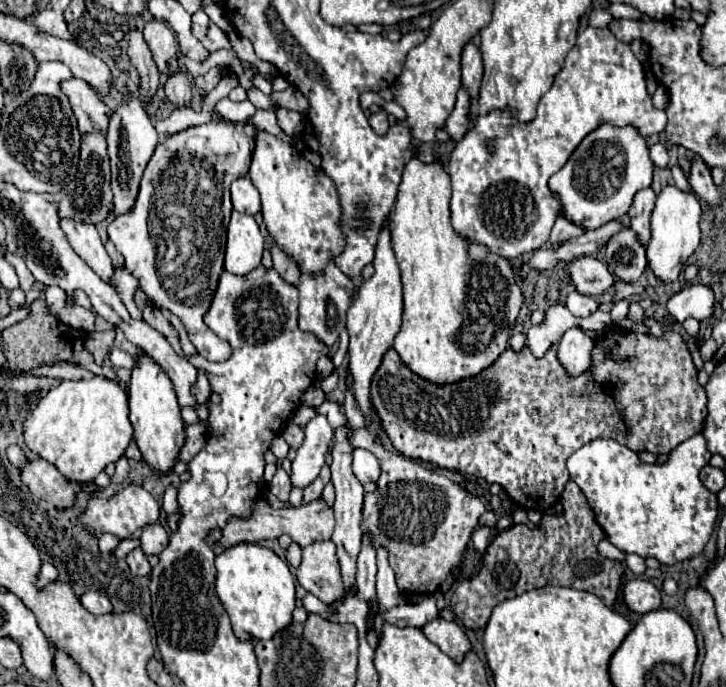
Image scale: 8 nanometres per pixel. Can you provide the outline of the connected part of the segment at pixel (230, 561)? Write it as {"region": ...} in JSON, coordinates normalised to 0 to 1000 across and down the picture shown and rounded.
{"region":[[[326,790],[296,811],[296,825],[296,860],[315,892],[321,918],[329,930],[340,930],[343,924],[351,930],[373,930],[401,907],[401,892],[406,886],[406,843],[398,822],[371,796]]]}

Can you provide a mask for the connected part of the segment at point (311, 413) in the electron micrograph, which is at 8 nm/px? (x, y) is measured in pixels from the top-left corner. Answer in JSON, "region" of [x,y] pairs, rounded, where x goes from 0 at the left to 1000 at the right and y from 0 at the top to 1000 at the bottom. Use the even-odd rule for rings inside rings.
{"region":[[[415,590],[406,601],[404,601],[404,613],[412,619],[412,622],[420,622],[426,613],[428,613],[428,607],[434,607],[434,595],[431,592],[423,592],[423,590]]]}

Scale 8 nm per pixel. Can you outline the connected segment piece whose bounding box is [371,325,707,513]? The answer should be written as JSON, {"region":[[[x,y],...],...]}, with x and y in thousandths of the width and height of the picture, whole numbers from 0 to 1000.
{"region":[[[842,473],[833,488],[828,488],[825,493],[820,493],[822,502],[817,505],[817,537],[811,537],[811,543],[800,543],[800,549],[784,549],[778,543],[778,534],[767,525],[767,499],[762,499],[753,514],[748,520],[737,520],[731,514],[731,508],[723,502],[718,511],[707,511],[704,505],[696,508],[696,514],[690,514],[690,520],[674,534],[668,537],[668,543],[660,543],[657,549],[646,549],[646,555],[629,555],[629,560],[596,560],[594,555],[585,555],[583,549],[574,549],[547,517],[544,508],[536,508],[528,520],[525,534],[519,537],[519,543],[514,546],[511,555],[511,581],[514,590],[525,607],[525,619],[533,630],[533,636],[539,639],[541,651],[566,668],[580,668],[580,671],[591,671],[607,683],[618,683],[618,686],[635,686],[635,689],[649,689],[654,694],[668,697],[671,703],[685,703],[693,709],[693,715],[701,721],[701,726],[723,744],[756,744],[767,729],[770,721],[775,718],[778,703],[784,700],[784,686],[778,680],[778,671],[784,668],[784,662],[789,656],[795,656],[798,651],[803,651],[806,645],[817,642],[817,639],[844,639],[853,642],[855,648],[864,648],[872,656],[894,656],[902,662],[910,659],[924,659],[935,645],[946,642],[949,636],[966,630],[968,624],[968,613],[974,607],[974,575],[971,566],[960,557],[960,537],[952,525],[952,514],[946,508],[944,493],[938,491],[938,485],[933,479],[916,479],[910,491],[899,491],[897,485],[875,485],[875,482],[858,482],[853,473]]]}

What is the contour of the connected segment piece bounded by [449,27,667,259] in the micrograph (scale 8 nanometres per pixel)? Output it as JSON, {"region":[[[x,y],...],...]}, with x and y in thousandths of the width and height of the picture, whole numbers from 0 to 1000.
{"region":[[[809,39],[795,51],[792,68],[781,77],[775,100],[762,112],[762,124],[753,138],[745,141],[740,153],[740,170],[734,176],[718,179],[698,159],[679,159],[671,167],[654,173],[654,182],[638,197],[638,202],[627,211],[618,234],[621,255],[621,322],[632,342],[652,348],[654,354],[671,357],[679,368],[709,377],[712,371],[731,368],[745,362],[753,354],[759,330],[770,316],[773,295],[756,278],[753,263],[762,252],[767,252],[795,211],[831,179],[847,185],[875,185],[888,202],[916,191],[919,167],[899,156],[897,141],[888,127],[886,98],[877,83],[869,77],[866,66],[850,60],[839,42],[817,42]]]}

